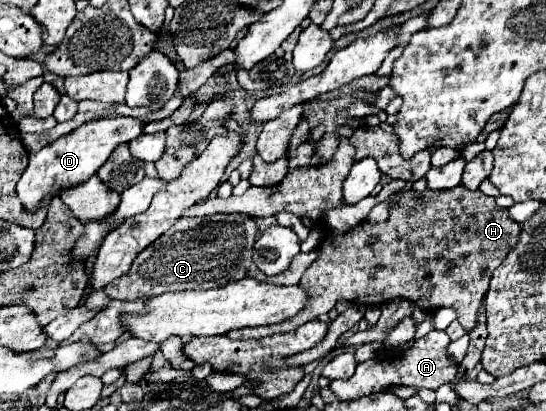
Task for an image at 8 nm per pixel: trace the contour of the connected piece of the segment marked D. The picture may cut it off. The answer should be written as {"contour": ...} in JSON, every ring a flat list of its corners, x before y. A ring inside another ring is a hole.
{"contour":[[106,118,106,120,92,120,84,126,76,128,72,134,58,138,56,142,44,146,40,152,30,154,30,164,26,172,22,174,16,192,18,198,28,212,36,212,40,204,50,196,58,196,60,190,74,188,92,174,108,160,108,156,118,148,120,144,128,144,136,136,142,134,144,124,136,118]]}

